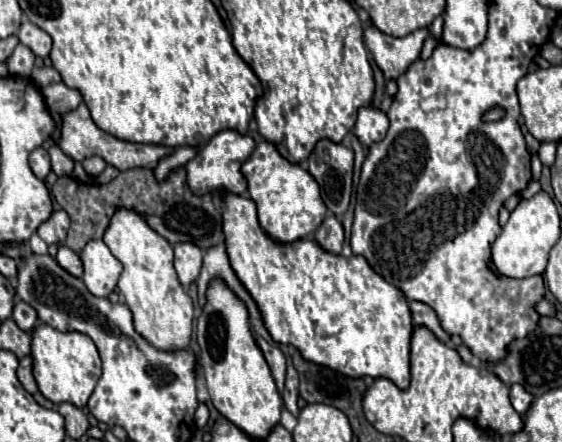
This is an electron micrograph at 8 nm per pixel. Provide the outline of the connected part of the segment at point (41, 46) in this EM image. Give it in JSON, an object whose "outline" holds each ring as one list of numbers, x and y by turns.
{"outline":[[23,21,17,33,19,41,23,45,27,45,37,57,47,57,51,53,51,37,39,29,37,25,33,25,31,21]]}

